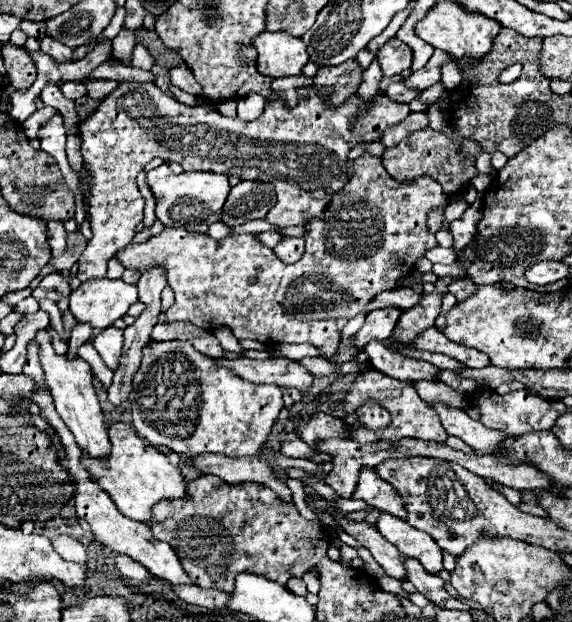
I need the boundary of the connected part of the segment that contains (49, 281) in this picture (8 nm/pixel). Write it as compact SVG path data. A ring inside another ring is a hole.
M52 272L52 274L48 274L48 276L44 276L44 278L40 280L40 284L34 288L32 296L34 296L36 300L50 298L50 300L54 300L54 302L58 304L62 298L68 298L70 292L72 292L72 290L70 290L68 280L66 280L62 274Z

